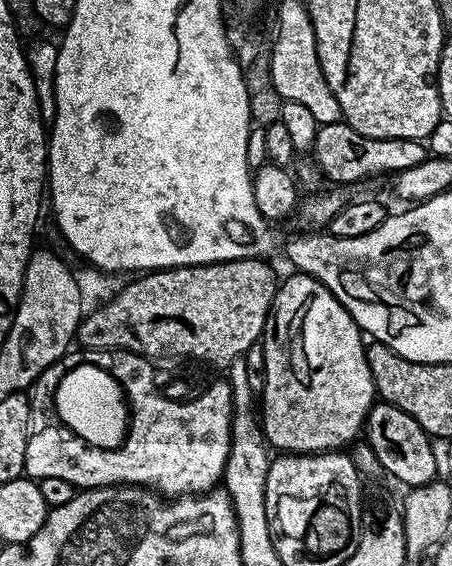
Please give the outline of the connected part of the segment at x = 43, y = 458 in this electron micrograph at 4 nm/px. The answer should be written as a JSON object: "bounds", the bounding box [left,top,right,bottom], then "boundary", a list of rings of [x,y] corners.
{"bounds":[24,349,232,495],"boundary":[[[125,349],[114,350],[110,357],[109,369],[123,386],[129,402],[129,424],[124,440],[115,449],[98,449],[83,441],[62,423],[43,425],[40,429],[38,426],[29,439],[29,447],[25,447],[24,474],[31,479],[65,479],[65,483],[74,485],[79,491],[100,489],[106,485],[142,485],[159,495],[198,495],[216,488],[222,482],[231,450],[232,382],[215,381],[200,397],[175,400],[159,391],[151,393],[152,362],[148,358]]]}

